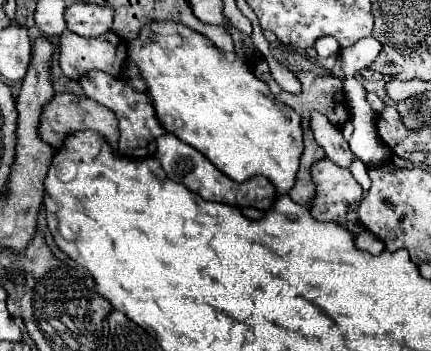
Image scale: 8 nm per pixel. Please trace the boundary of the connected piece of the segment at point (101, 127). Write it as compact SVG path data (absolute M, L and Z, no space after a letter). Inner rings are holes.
M57 94L57 96L53 98L53 102L43 108L39 134L41 134L41 138L43 138L47 144L51 144L53 148L57 148L57 150L63 148L65 138L67 138L69 134L81 132L81 130L93 130L93 132L97 132L97 134L103 134L103 138L109 142L109 146L111 146L113 152L117 154L117 140L119 140L117 118L115 118L115 114L113 114L109 108L105 108L105 106L101 106L101 104L97 104L97 102L89 100L89 98L85 98L85 96L79 96L79 98L77 98L75 94Z

